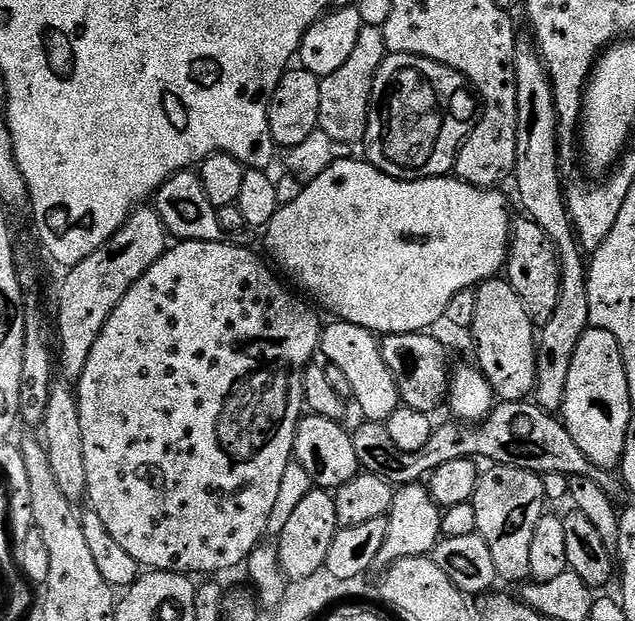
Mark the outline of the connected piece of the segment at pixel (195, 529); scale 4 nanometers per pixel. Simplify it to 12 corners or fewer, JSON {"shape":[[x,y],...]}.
{"shape":[[179,241],[77,383],[86,498],[143,569],[240,566],[321,322]]}

